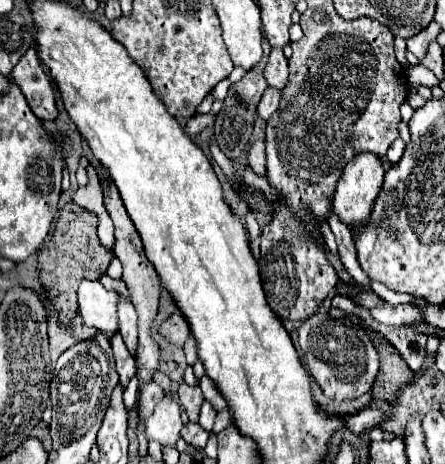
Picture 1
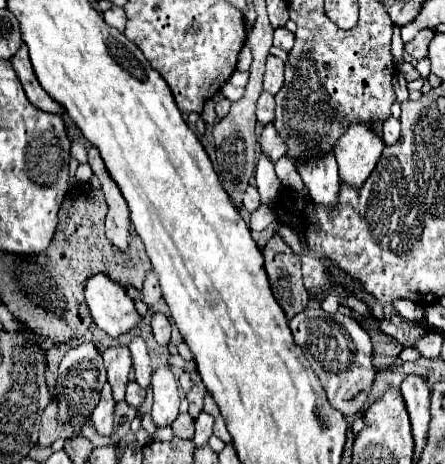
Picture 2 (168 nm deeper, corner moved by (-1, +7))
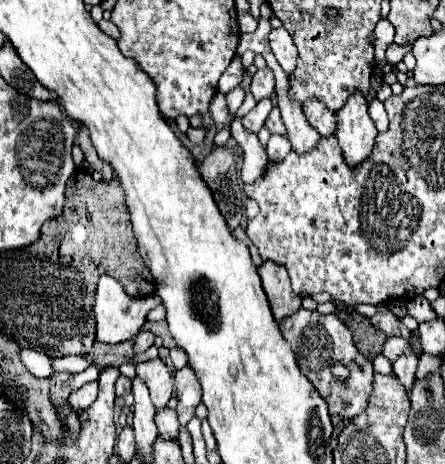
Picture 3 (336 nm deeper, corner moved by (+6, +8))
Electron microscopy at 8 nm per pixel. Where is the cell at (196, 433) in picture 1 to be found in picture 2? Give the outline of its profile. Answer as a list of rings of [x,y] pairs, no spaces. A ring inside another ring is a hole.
[[[179,413],[179,417],[171,423],[171,429],[177,437],[181,439],[193,439],[195,427],[193,427],[193,419],[189,413]]]

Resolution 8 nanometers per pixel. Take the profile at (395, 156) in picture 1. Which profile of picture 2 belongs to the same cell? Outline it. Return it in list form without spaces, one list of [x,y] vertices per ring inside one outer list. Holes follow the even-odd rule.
[[[389,117],[385,123],[383,123],[383,141],[387,145],[395,145],[395,141],[399,141],[399,121],[395,117]]]

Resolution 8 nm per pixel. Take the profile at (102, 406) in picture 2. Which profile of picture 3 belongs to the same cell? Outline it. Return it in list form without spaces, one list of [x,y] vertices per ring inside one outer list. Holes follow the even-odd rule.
[[[88,382],[78,392],[72,392],[70,398],[68,398],[68,402],[72,404],[74,410],[82,412],[82,410],[88,410],[94,404],[96,396],[98,396],[98,384],[96,382]]]

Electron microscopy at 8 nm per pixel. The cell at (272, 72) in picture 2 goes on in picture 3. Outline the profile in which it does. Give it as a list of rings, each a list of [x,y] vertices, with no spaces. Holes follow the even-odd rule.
[[[268,66],[254,74],[252,84],[250,84],[250,92],[254,94],[256,100],[272,98],[272,94],[274,94],[274,74],[272,74],[272,70]]]

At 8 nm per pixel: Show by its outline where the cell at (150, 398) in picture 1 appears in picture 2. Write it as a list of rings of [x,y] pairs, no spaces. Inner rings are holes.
[[[129,381],[129,385],[127,385],[127,403],[131,405],[131,407],[139,407],[141,403],[143,403],[143,399],[145,399],[145,393],[143,393],[143,389],[139,389],[139,385],[135,385],[135,381]]]

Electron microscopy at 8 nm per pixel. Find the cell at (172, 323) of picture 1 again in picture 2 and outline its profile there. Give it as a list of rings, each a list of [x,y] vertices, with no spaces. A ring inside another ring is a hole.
[[[155,313],[155,315],[153,315],[153,321],[151,321],[151,327],[153,327],[153,333],[155,333],[155,341],[157,341],[159,345],[167,345],[169,339],[171,339],[169,319],[167,319],[163,313]]]

